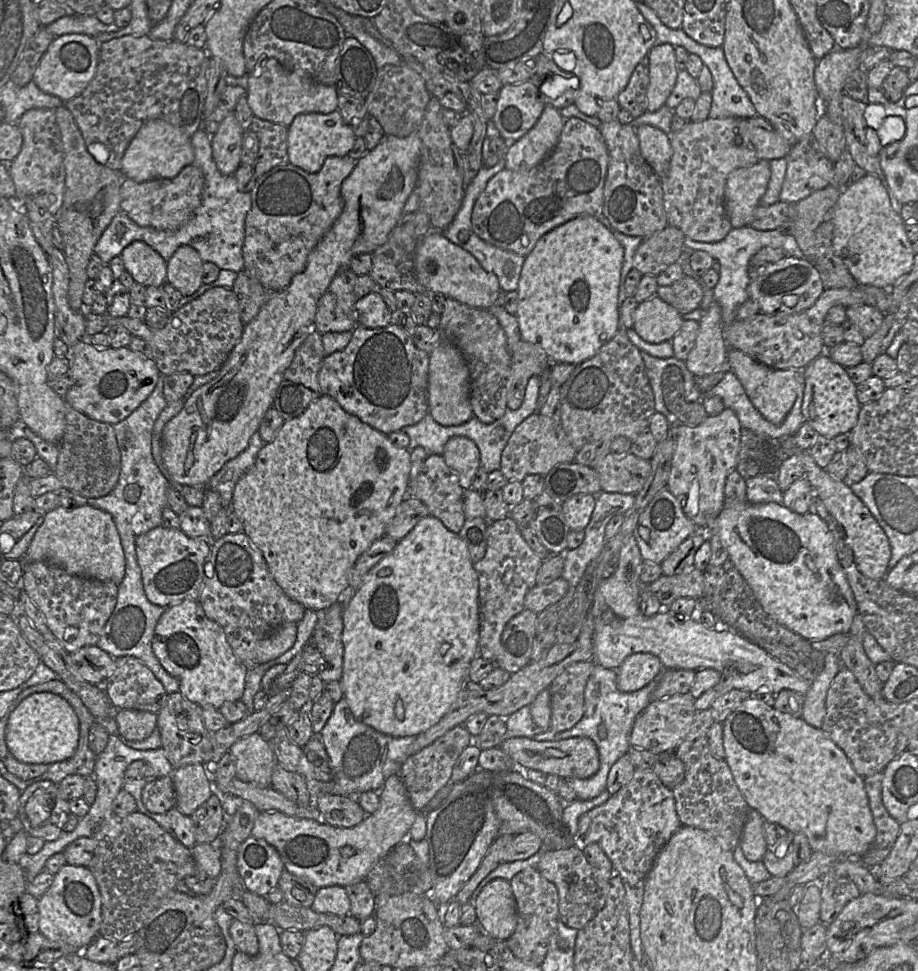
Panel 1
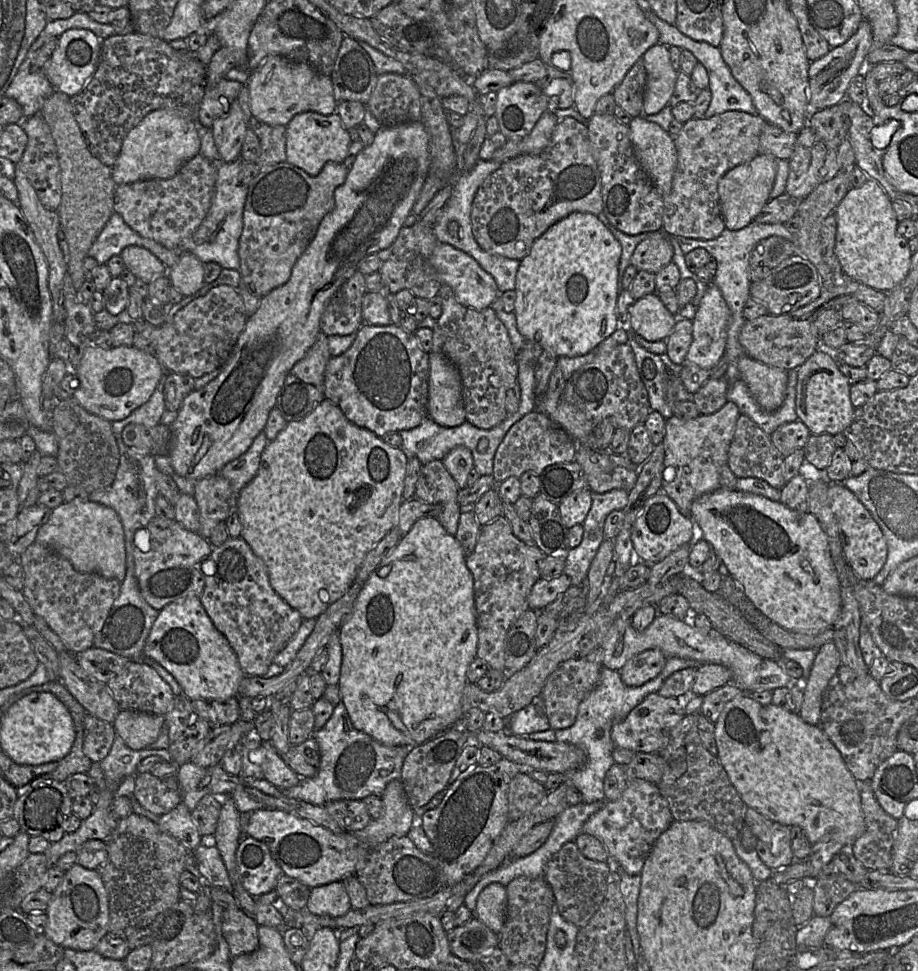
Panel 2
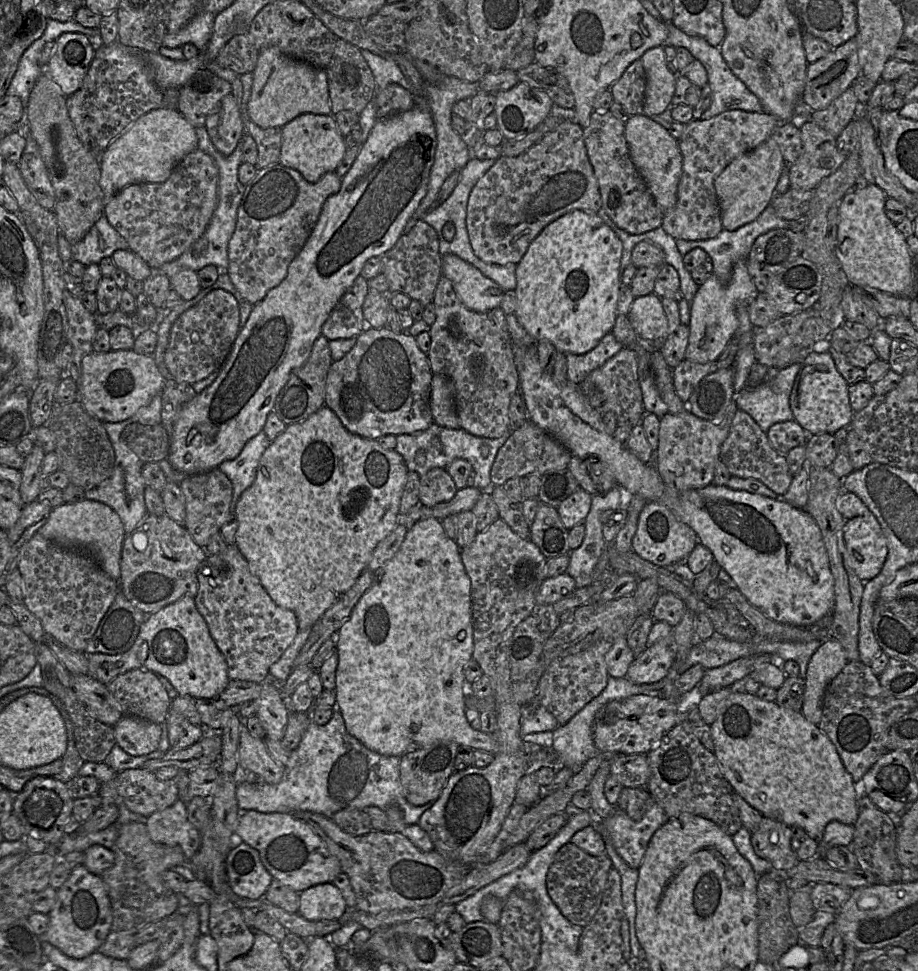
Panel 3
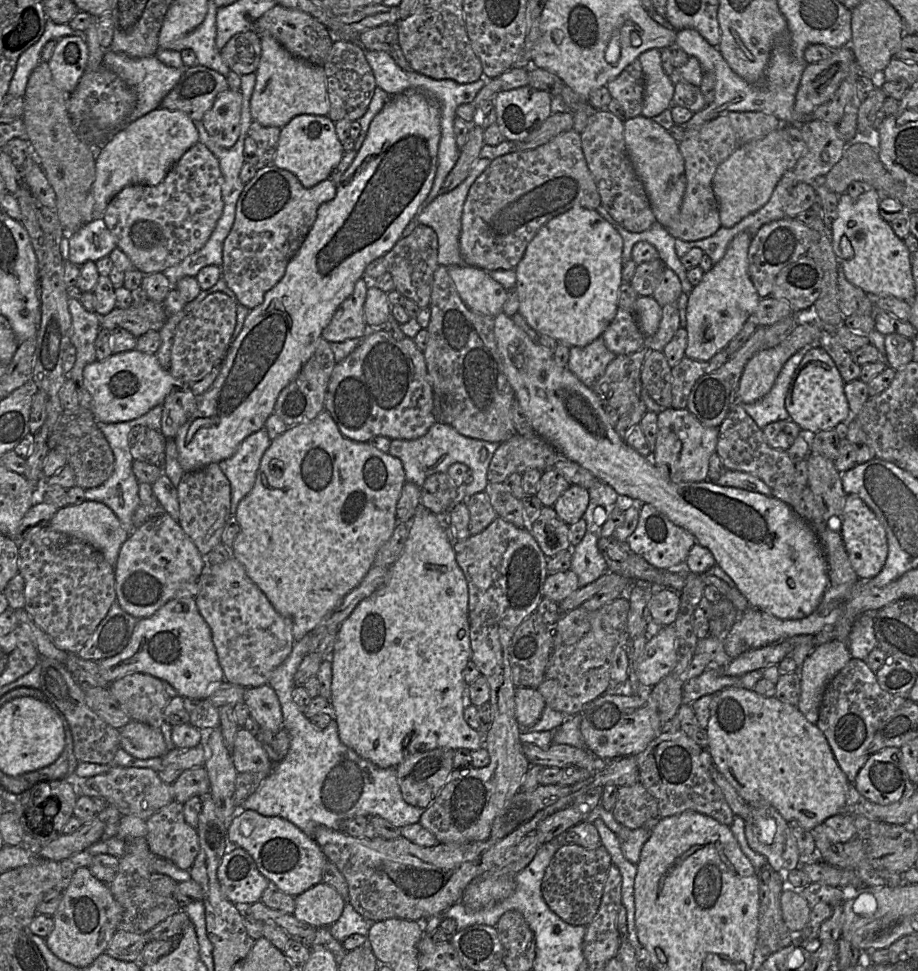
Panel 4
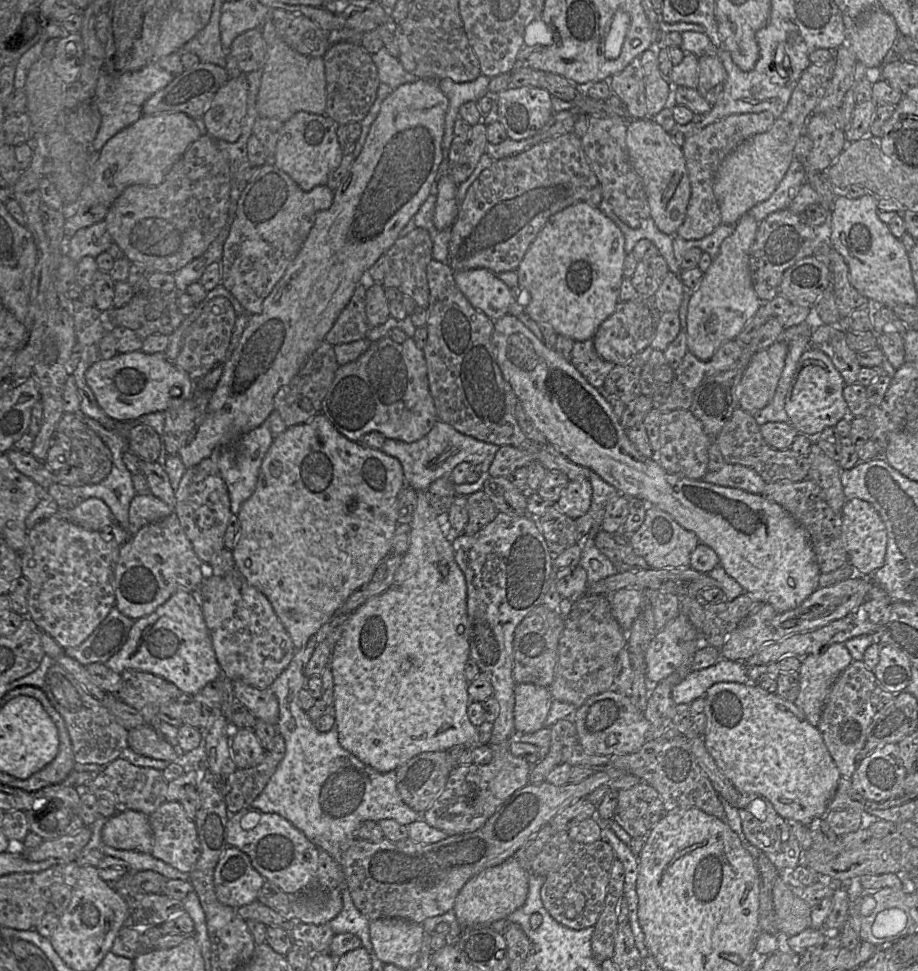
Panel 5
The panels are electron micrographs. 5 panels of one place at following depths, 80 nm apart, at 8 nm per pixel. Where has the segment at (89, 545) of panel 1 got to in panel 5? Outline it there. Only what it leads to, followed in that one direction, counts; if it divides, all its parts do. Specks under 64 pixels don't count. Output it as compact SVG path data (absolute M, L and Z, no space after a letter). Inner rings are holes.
M87 498L73 508L60 508L61 516L87 530L99 531L105 541L115 539L123 545L130 534L116 521L110 508L98 498ZM114 529L114 534L111 530Z

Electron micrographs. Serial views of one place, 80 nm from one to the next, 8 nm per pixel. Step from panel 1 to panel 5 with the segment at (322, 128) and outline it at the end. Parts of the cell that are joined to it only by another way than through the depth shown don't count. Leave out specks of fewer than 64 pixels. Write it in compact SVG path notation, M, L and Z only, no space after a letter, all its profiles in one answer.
M305 111L297 112L283 124L274 156L268 163L288 174L303 191L311 191L314 187L326 185L329 175L340 165L344 156L336 131L338 124L326 115L316 115Z

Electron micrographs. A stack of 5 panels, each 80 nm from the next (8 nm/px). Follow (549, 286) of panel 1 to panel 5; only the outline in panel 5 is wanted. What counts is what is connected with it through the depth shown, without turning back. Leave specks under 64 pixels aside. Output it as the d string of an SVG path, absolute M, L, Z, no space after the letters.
M576 202L555 213L539 231L516 269L518 286L530 294L525 313L536 323L548 323L558 335L569 337L575 342L592 339L619 302L625 256L623 233L598 206Z

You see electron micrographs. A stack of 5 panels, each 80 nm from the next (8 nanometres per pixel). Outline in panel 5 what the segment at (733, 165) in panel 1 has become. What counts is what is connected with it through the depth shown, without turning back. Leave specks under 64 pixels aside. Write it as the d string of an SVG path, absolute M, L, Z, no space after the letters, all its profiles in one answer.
M772 113L732 114L713 122L694 135L685 137L682 152L690 182L690 199L685 219L675 235L685 240L702 239L711 234L721 223L721 213L714 194L714 179L724 158L748 138L764 133L775 121Z

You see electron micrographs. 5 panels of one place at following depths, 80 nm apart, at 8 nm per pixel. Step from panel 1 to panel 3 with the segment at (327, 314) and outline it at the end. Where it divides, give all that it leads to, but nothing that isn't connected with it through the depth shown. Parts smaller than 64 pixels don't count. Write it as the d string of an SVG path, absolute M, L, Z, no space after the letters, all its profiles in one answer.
M359 275L323 324L322 335L328 340L357 338L367 327L363 304L369 291L368 280Z

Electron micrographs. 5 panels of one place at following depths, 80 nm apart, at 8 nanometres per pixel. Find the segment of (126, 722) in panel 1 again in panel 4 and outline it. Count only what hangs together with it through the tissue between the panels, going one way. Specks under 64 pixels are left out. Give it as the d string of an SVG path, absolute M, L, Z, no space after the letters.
M131 720L119 732L120 747L135 758L163 757L168 752L160 728Z

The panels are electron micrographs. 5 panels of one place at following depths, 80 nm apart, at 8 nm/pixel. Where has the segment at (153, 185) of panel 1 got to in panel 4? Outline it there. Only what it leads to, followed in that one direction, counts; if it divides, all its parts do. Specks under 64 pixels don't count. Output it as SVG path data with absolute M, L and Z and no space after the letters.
M198 141L183 154L160 184L130 185L123 188L108 204L103 220L117 238L117 248L129 257L134 269L144 275L162 273L199 251L207 243L223 212L222 185L223 175L218 158Z

